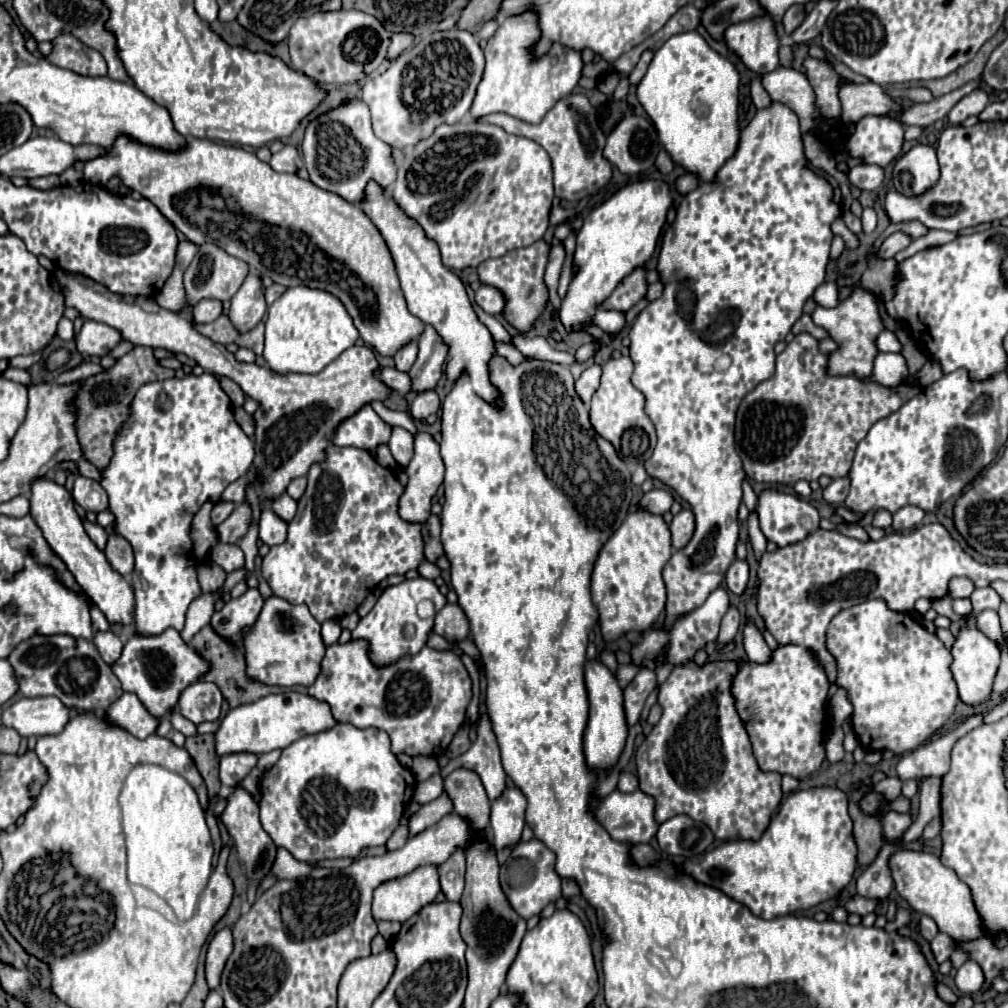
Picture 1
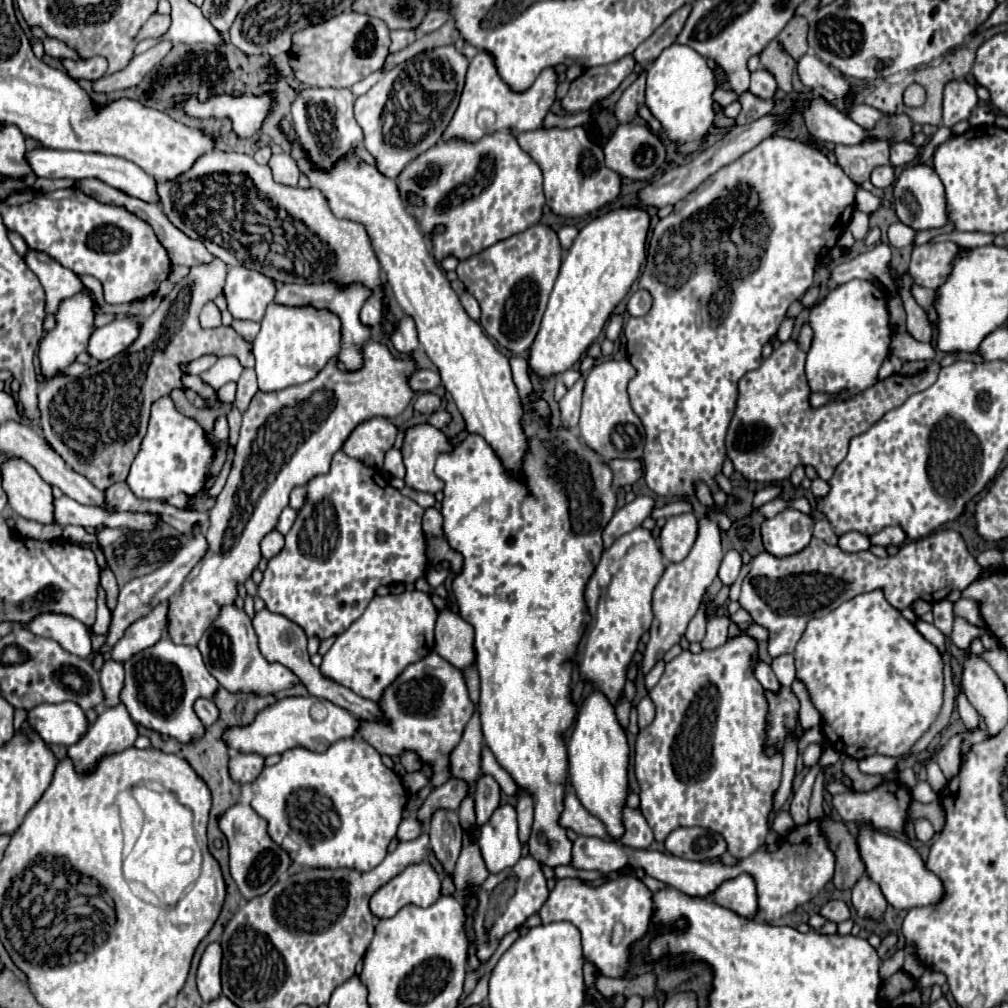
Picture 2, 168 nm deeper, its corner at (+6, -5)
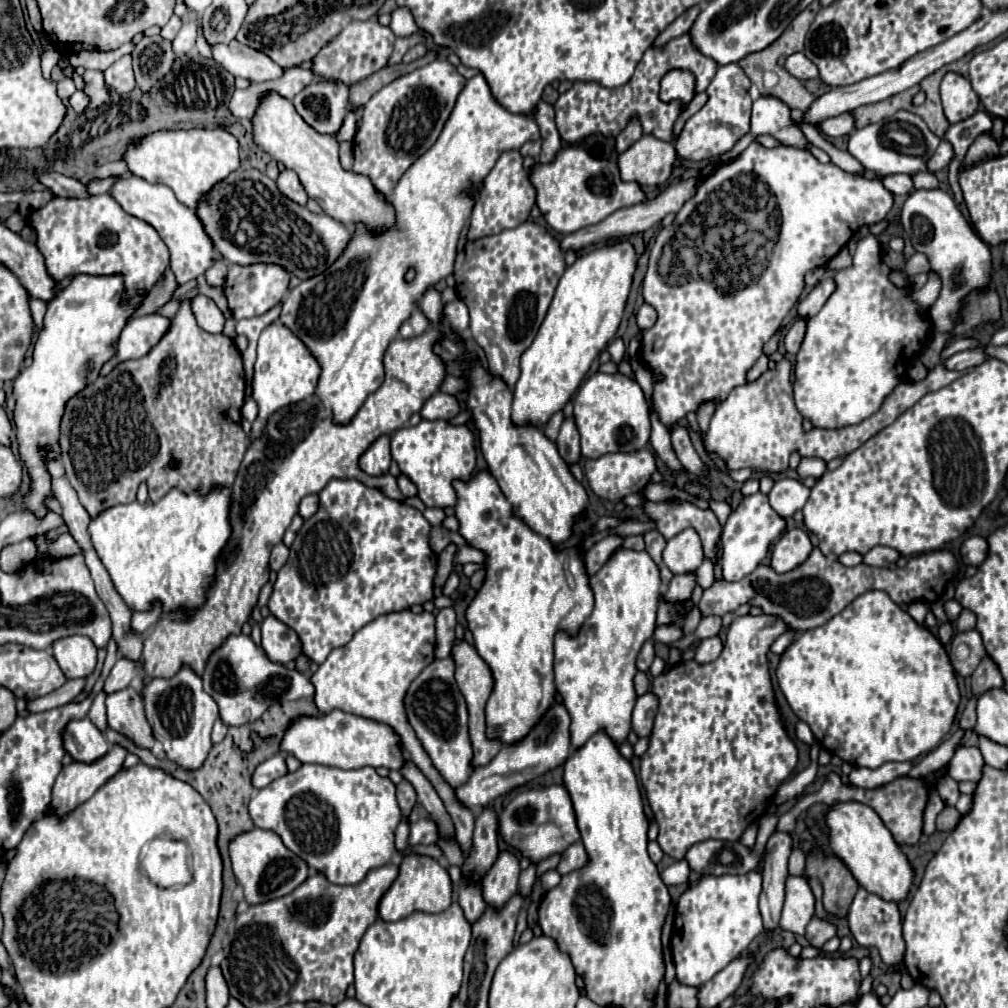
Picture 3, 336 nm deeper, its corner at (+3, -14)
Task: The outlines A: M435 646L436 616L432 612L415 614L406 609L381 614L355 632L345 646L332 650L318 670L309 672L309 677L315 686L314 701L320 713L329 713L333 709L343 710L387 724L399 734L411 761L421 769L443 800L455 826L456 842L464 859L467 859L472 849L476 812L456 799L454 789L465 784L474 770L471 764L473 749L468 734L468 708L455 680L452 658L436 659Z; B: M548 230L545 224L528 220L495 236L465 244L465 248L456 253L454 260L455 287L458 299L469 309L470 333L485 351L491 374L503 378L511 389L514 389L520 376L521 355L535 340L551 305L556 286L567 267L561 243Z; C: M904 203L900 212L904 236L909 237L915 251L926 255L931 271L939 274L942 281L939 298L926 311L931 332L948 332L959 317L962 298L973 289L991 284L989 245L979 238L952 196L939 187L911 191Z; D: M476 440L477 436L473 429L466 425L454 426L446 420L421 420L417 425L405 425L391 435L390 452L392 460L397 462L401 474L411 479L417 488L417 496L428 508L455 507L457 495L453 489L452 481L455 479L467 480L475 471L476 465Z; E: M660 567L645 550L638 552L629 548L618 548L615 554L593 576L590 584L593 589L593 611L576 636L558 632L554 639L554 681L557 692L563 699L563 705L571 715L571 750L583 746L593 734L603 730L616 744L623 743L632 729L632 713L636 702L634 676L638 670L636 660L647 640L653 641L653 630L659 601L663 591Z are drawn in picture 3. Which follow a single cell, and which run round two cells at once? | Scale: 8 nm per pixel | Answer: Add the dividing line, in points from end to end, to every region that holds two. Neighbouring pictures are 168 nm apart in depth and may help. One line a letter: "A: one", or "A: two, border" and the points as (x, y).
A: two, border (435, 659), (409, 684), (404, 694), (403, 706), (408, 724), (432, 766), (453, 789)
B: one
C: one
D: one
E: one

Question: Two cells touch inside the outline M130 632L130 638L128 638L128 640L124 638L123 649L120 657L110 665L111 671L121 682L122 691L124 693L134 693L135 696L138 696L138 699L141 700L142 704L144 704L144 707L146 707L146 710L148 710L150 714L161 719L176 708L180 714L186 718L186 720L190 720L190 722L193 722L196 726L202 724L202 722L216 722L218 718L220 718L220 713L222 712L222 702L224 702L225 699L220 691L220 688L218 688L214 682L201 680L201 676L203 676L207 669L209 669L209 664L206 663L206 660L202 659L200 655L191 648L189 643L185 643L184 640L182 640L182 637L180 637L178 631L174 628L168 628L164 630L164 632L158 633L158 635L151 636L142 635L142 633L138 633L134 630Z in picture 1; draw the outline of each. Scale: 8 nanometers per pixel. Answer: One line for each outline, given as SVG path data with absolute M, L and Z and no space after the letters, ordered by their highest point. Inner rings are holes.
M168 628L158 635L145 636L134 630L130 631L130 638L124 638L123 649L120 657L110 665L111 671L120 680L124 693L134 693L141 700L150 714L163 718L177 707L177 703L185 688L197 682L209 669L209 664L195 652L189 643L185 643L174 628Z
M198 679L180 693L176 709L196 726L216 722L222 712L224 696L214 682Z

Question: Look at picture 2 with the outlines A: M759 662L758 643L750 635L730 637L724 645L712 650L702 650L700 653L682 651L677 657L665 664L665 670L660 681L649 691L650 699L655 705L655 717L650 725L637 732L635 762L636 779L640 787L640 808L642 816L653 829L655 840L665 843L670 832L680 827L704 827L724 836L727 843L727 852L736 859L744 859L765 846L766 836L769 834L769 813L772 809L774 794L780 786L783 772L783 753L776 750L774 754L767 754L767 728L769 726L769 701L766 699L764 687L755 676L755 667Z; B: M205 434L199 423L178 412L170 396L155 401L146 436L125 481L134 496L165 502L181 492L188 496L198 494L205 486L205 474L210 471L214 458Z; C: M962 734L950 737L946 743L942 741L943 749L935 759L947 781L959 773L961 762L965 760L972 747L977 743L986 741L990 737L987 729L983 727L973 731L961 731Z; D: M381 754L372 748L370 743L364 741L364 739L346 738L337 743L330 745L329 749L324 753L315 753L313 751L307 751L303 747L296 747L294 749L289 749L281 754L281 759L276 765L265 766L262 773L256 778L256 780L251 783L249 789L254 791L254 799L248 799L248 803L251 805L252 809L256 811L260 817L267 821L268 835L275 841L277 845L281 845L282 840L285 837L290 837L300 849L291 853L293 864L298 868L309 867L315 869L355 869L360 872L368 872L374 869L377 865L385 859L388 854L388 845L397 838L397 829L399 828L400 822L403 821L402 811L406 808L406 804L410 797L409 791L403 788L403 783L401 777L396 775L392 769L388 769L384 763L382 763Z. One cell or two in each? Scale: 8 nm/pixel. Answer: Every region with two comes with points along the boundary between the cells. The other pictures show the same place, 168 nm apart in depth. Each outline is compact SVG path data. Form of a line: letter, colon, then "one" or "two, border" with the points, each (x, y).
A: one
B: one
C: two, border (970, 731), (959, 742), (958, 753), (962, 760)
D: one

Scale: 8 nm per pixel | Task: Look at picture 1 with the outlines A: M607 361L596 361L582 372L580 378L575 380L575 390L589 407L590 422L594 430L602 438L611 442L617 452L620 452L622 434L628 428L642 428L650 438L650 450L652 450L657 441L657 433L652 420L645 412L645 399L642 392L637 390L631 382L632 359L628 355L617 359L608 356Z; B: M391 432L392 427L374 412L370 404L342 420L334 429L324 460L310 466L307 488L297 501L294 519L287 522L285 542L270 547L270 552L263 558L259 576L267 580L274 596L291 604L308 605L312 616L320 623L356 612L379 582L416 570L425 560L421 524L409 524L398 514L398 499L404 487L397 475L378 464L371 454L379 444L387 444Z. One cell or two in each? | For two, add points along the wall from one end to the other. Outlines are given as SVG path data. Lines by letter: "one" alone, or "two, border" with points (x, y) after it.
A: two, border (602, 362), (599, 384), (591, 395), (589, 405)
B: two, border (331, 443), (340, 446), (361, 447), (370, 451)

